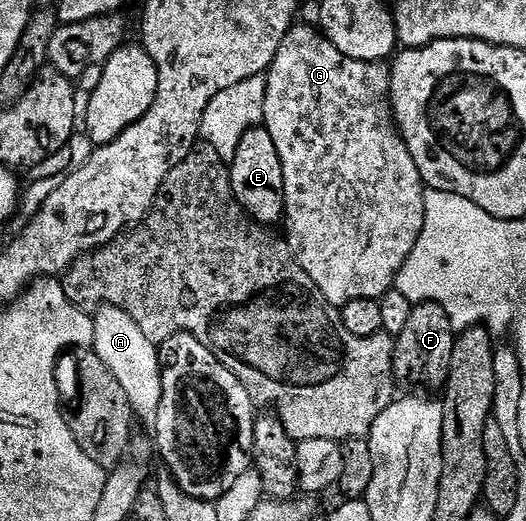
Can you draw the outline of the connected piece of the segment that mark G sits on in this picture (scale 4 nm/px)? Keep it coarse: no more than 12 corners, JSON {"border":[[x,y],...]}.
{"border":[[296,23],[266,74],[286,240],[330,305],[392,288],[425,186],[391,71]]}

